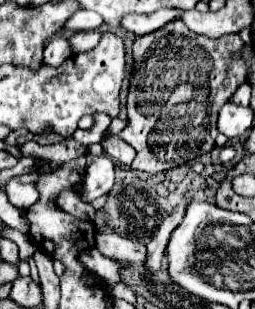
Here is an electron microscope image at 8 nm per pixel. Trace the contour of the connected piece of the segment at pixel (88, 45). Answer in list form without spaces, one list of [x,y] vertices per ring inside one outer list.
[[[78,31],[68,41],[70,41],[70,47],[74,49],[72,55],[78,55],[78,53],[90,51],[90,49],[94,49],[98,45],[100,31]]]

